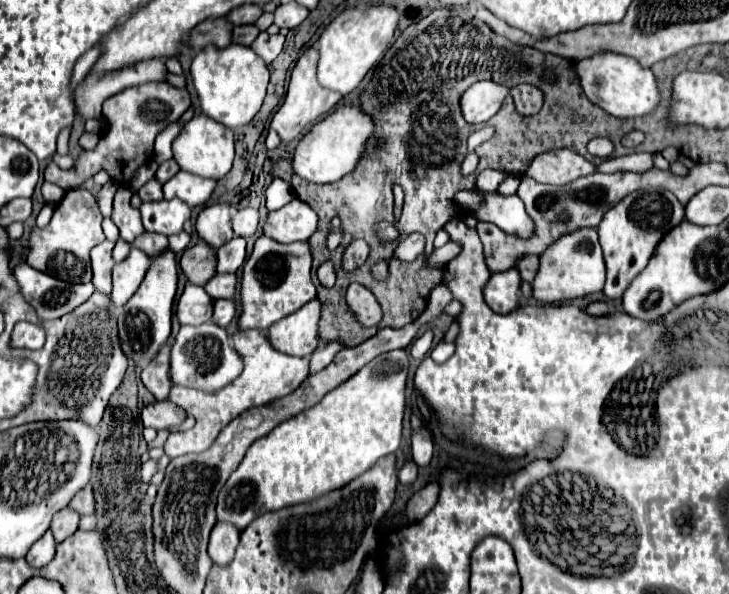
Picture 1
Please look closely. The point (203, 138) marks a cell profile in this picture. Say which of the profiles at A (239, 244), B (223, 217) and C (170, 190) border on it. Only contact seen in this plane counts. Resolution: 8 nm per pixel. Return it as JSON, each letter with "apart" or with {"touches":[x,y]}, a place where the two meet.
{"A":"apart","B":"apart","C":{"touches":[198,175]}}

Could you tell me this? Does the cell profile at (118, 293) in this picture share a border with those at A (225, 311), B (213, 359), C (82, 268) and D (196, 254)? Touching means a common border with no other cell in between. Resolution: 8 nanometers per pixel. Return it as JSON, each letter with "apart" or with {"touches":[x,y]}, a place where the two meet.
{"A":"apart","B":"apart","C":"apart","D":"apart"}

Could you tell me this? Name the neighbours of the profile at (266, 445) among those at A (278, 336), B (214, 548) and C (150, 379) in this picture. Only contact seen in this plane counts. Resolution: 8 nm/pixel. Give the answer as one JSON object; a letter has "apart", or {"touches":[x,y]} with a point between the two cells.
{"A":"apart","B":{"touches":[231,524]},"C":"apart"}

